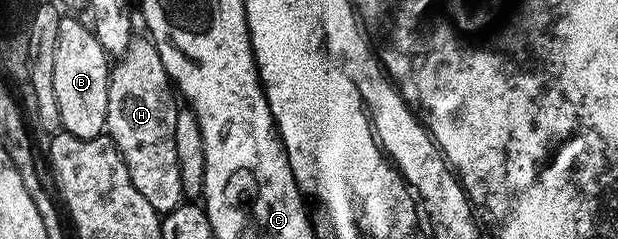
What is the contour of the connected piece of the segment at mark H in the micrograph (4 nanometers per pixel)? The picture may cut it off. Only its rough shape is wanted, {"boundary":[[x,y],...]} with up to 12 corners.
{"boundary":[[156,45],[110,68],[105,134],[165,213],[184,201],[180,103]]}

